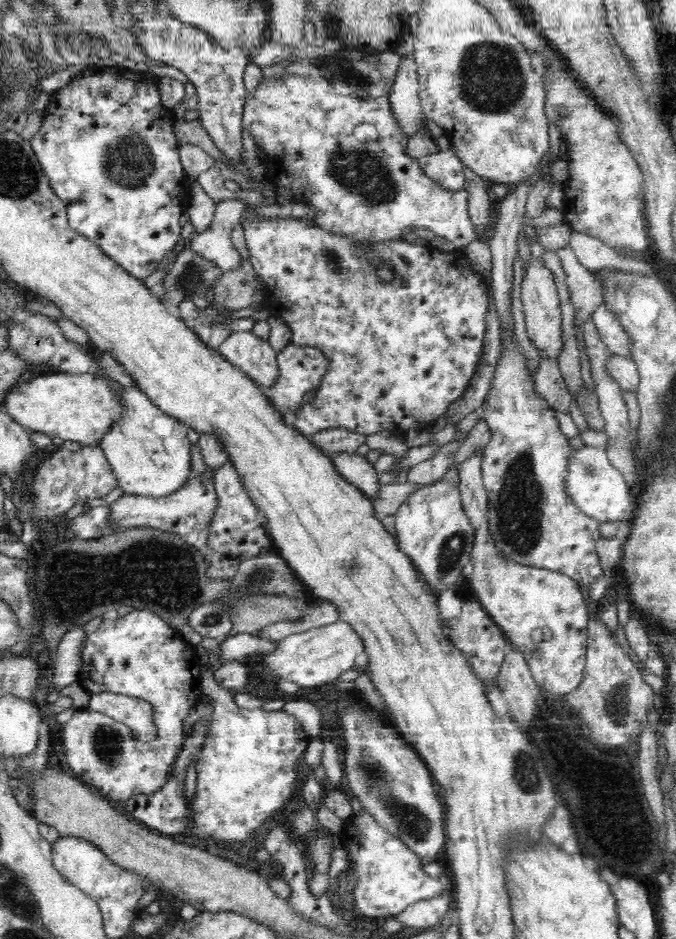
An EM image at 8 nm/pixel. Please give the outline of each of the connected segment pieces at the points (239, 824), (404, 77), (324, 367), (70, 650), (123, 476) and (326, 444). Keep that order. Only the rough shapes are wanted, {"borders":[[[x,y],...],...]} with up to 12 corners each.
{"borders":[[[214,704],[192,836],[242,842],[292,796],[309,740],[284,711]],[[415,54],[400,57],[388,96],[408,137],[426,129]],[[287,344],[280,378],[264,390],[284,420],[312,388],[319,388],[328,358],[318,348]],[[72,628],[56,652],[56,692],[79,680],[86,640]],[[140,390],[99,445],[124,495],[192,478],[188,428]],[[327,428],[308,436],[327,456],[356,452],[364,433]]]}

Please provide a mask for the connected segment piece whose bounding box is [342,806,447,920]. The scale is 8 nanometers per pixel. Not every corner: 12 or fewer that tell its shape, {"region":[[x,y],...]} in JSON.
{"region":[[362,806],[344,821],[352,904],[382,920],[447,885]]}

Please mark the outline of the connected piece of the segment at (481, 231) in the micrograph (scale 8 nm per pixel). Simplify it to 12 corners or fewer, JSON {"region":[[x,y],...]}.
{"region":[[467,180],[467,211],[478,239],[491,226],[491,186]]}

